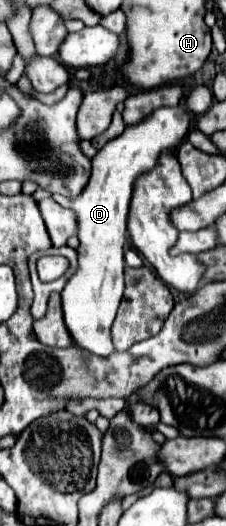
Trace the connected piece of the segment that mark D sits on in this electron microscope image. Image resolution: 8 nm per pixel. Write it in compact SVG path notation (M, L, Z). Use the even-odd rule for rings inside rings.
M179 104L173 108L157 108L141 122L131 124L125 132L113 140L109 140L97 156L91 160L91 180L85 186L85 192L77 196L77 200L59 200L55 194L53 198L65 206L73 208L79 220L79 270L67 282L63 296L63 316L65 324L71 330L71 338L75 346L85 348L97 356L111 356L113 342L111 342L111 324L117 314L121 296L123 296L123 252L127 244L127 216L129 204L133 196L135 180L141 174L147 174L155 168L163 150L175 150L181 140L187 136L191 126L189 110Z

